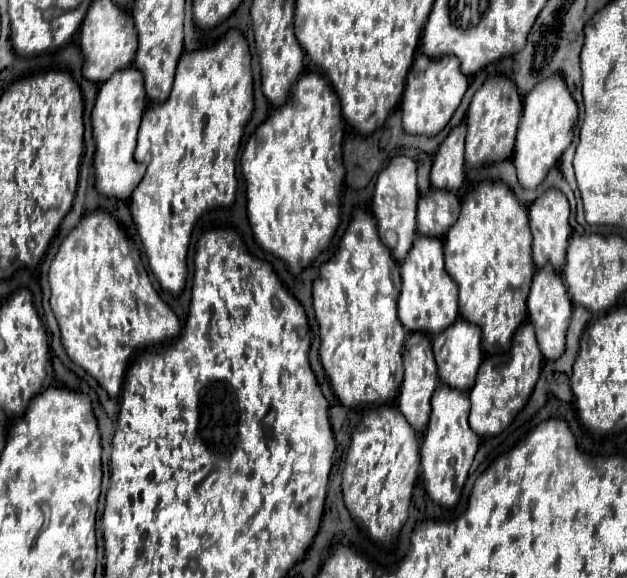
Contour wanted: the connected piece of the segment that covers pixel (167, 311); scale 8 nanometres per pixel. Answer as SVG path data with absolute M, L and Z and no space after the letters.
M95 210L81 218L81 222L63 240L51 264L49 284L51 308L59 322L61 344L67 356L85 372L89 372L101 384L109 398L119 396L127 366L131 364L131 358L137 350L175 340L181 334L181 322L175 316L175 312L155 292L141 262L139 248L127 240L119 222L103 210Z

